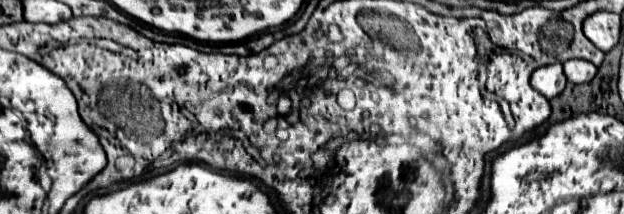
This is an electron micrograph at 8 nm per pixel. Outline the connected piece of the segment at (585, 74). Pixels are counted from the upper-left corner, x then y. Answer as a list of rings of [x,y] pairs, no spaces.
[[[567,60],[563,64],[563,72],[569,82],[583,84],[583,82],[593,80],[593,76],[597,74],[597,68],[595,68],[595,64],[587,62],[587,60]]]

